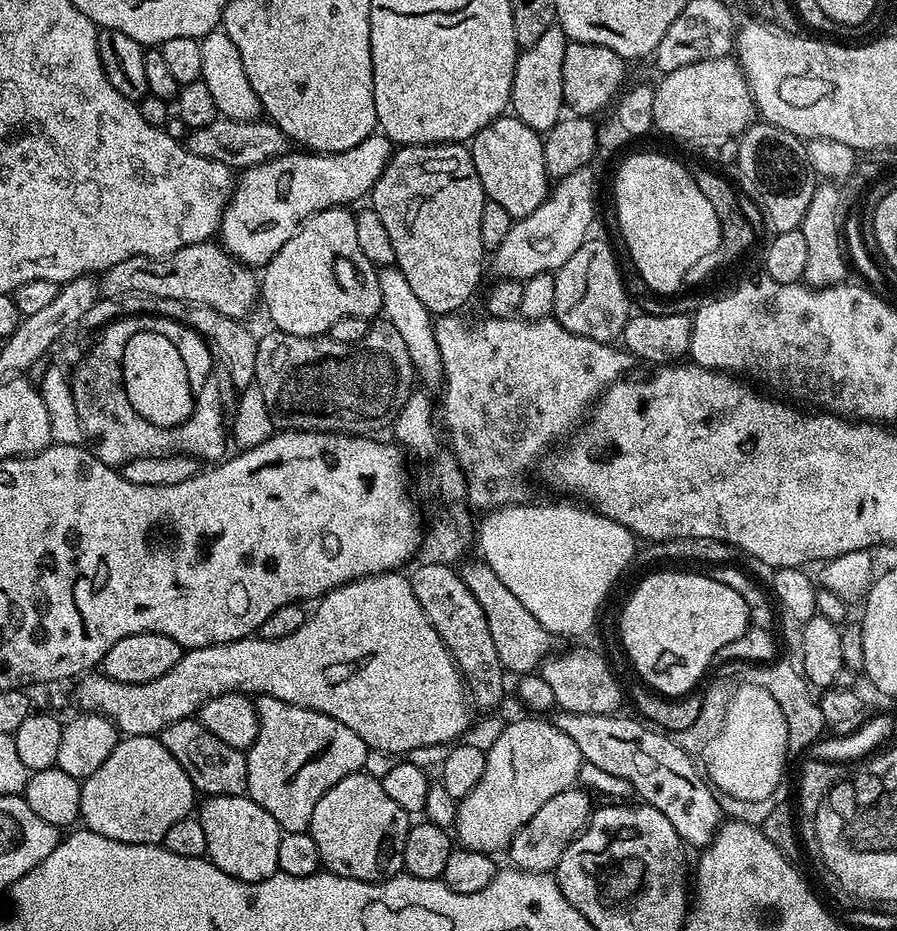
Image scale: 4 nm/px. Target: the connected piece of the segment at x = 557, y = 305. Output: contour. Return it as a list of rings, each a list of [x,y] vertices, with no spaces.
[[[607,239],[584,240],[582,246],[556,270],[554,278],[553,317],[564,329],[604,343],[613,343],[623,335],[632,315],[632,302],[620,274],[615,249]]]

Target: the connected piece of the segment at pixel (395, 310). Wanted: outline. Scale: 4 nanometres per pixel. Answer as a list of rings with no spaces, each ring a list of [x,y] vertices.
[[[384,266],[379,269],[379,273],[378,286],[382,290],[380,307],[394,330],[398,330],[402,342],[406,342],[406,350],[410,350],[413,373],[418,377],[419,383],[421,380],[424,384],[439,385],[444,380],[444,363],[436,337],[436,320],[433,313],[429,312],[426,306],[422,306],[422,301],[414,294],[410,282],[406,282],[406,274],[402,274],[399,268]]]

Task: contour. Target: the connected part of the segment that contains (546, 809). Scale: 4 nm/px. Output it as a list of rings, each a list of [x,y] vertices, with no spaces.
[[[573,786],[562,790],[562,794],[554,794],[541,808],[514,834],[514,838],[508,843],[506,856],[509,856],[511,867],[520,868],[524,872],[551,873],[558,866],[562,854],[570,846],[570,842],[576,839],[588,826],[592,819],[594,803],[591,795],[583,787]]]

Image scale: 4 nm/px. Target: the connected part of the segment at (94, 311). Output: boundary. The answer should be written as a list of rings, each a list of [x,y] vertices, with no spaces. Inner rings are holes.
[[[131,292],[125,296],[104,296],[86,310],[83,323],[105,326],[114,320],[120,320],[125,316],[158,315],[162,318],[176,319],[198,332],[214,349],[215,359],[228,371],[232,384],[236,390],[253,387],[256,378],[256,363],[258,362],[258,346],[256,345],[257,333],[252,333],[247,328],[247,323],[230,318],[226,314],[220,314],[205,304],[186,302],[182,298],[158,298],[150,294],[138,294]]]

